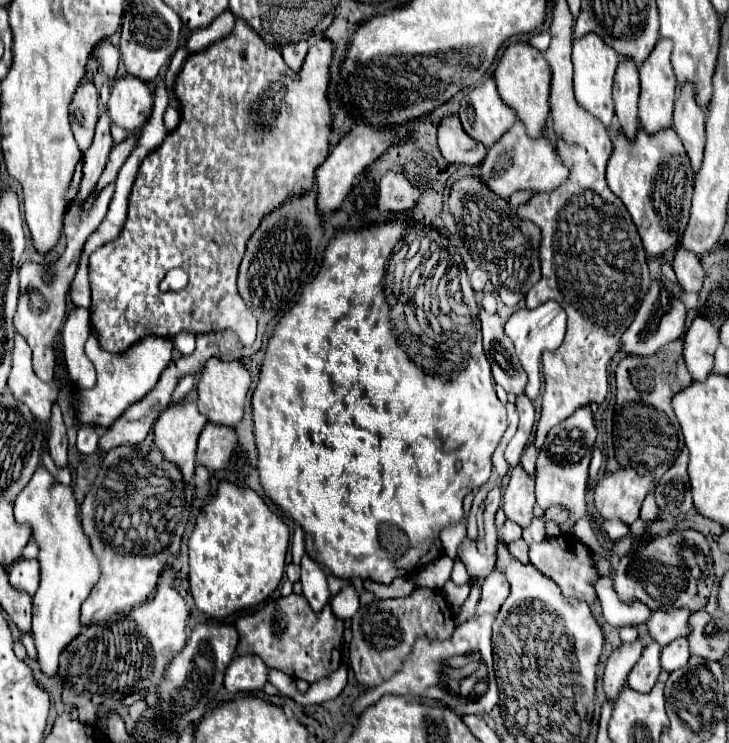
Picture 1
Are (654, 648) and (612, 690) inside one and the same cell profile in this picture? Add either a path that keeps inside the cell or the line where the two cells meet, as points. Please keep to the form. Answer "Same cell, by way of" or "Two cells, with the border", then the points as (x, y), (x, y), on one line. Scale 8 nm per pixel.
Two cells, with the border (625, 686), (628, 673), (640, 660), (644, 650), (644, 643)

